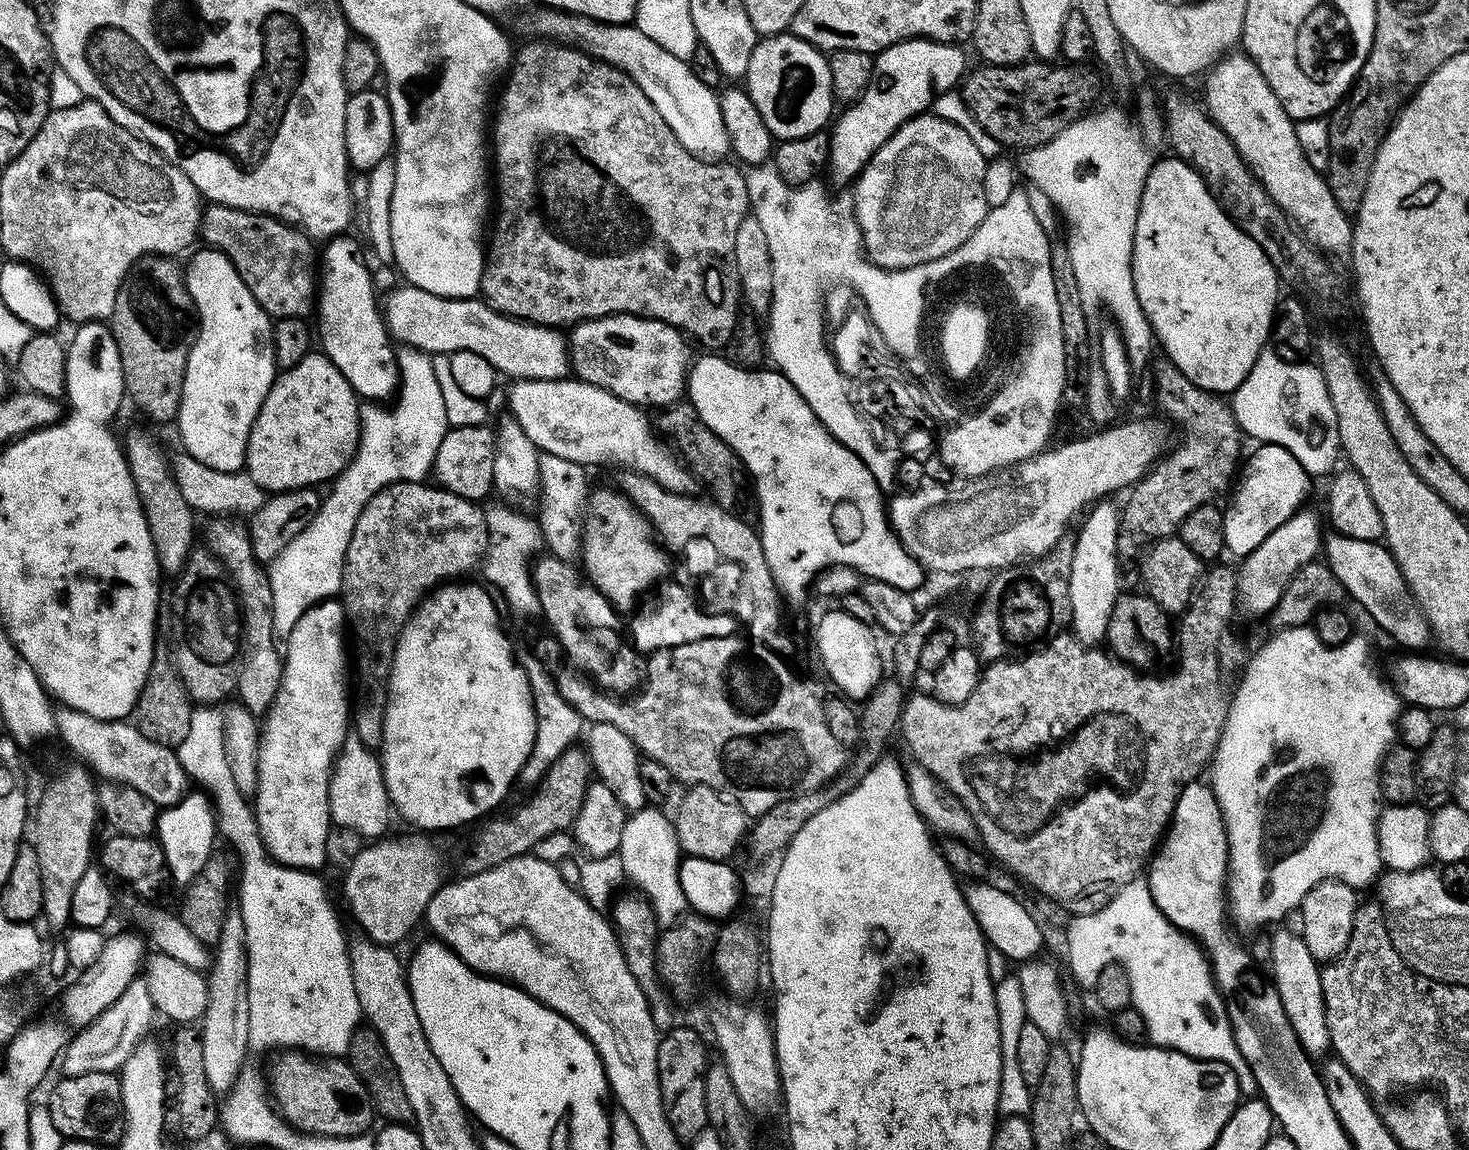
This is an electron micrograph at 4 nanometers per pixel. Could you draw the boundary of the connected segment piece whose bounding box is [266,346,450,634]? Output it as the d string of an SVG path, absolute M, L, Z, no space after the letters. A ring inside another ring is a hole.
M401 347L396 354L396 369L400 371L400 383L394 393L396 405L384 408L383 403L368 402L360 410L360 441L356 447L354 458L344 471L336 477L333 490L329 496L323 497L318 514L302 534L298 534L267 565L270 588L274 594L274 614L276 630L280 634L291 633L296 623L308 608L313 608L321 600L333 599L344 587L344 555L350 546L350 538L354 534L354 526L358 514L386 486L396 484L400 480L423 481L432 471L434 454L438 454L438 445L448 433L448 404L444 401L444 388L440 385L440 376L432 365L433 357L418 348Z

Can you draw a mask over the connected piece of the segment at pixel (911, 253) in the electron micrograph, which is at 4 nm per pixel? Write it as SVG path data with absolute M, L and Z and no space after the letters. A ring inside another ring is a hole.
M921 114L905 122L868 159L868 165L855 181L854 197L862 248L867 259L879 268L915 268L917 264L937 260L958 250L988 213L983 182L986 155L962 125L932 115Z

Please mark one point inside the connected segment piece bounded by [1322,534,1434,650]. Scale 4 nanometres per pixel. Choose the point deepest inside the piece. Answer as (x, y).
(1367, 570)

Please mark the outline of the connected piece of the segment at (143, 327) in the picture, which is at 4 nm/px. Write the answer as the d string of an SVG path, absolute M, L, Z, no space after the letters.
M155 254L141 258L122 282L110 317L114 342L118 342L118 354L122 358L127 399L133 400L150 419L157 420L160 424L166 423L167 420L175 421L180 415L186 362L190 358L190 350L194 346L198 331L194 298L190 298L190 290L184 281L184 268L178 261L179 259L171 256Z

